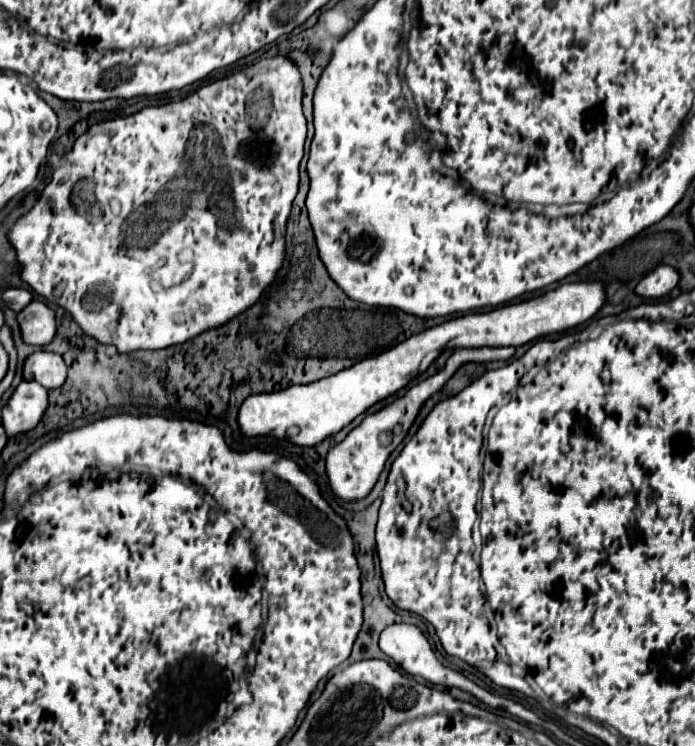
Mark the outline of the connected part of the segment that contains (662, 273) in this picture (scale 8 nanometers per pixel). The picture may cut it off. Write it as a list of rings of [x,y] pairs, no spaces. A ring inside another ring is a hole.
[[[656,267],[654,271],[650,271],[646,275],[646,279],[642,279],[636,287],[636,293],[642,297],[662,297],[666,293],[670,293],[676,285],[678,285],[678,271],[674,271],[674,267]]]

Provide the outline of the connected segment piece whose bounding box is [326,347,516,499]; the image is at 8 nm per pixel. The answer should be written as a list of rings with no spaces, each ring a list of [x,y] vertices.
[[[476,347],[476,349],[454,349],[454,353],[448,357],[446,365],[434,373],[432,377],[420,381],[418,385],[410,387],[402,397],[394,399],[392,403],[388,403],[386,407],[382,407],[380,411],[372,413],[372,415],[366,415],[366,419],[354,427],[348,437],[338,443],[336,447],[330,449],[328,457],[326,457],[326,471],[328,471],[328,479],[330,479],[330,487],[332,491],[342,497],[342,499],[360,499],[360,497],[366,497],[380,471],[384,469],[384,463],[388,459],[388,455],[402,443],[402,439],[406,437],[410,425],[414,423],[422,403],[434,395],[436,391],[442,389],[442,385],[452,377],[452,373],[466,361],[476,361],[476,363],[484,363],[484,361],[504,361],[508,357],[512,357],[516,353],[516,347]]]

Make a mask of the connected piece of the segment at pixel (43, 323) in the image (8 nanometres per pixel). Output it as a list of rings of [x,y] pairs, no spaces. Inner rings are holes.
[[[32,301],[28,307],[22,309],[22,313],[16,315],[16,319],[18,319],[20,335],[24,343],[42,347],[54,339],[54,333],[56,333],[54,311],[46,303]]]

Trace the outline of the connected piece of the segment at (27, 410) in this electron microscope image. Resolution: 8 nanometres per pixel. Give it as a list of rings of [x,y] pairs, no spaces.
[[[22,381],[2,407],[2,427],[8,437],[38,425],[48,407],[48,391],[36,381]]]

